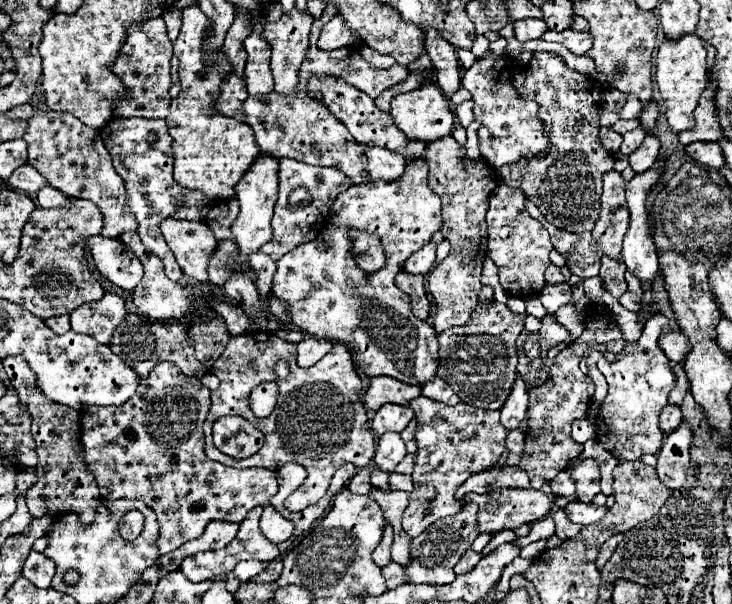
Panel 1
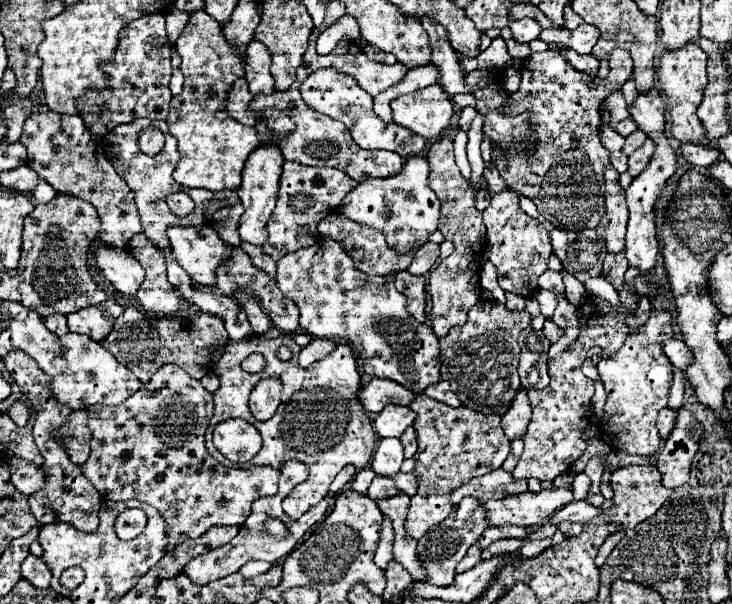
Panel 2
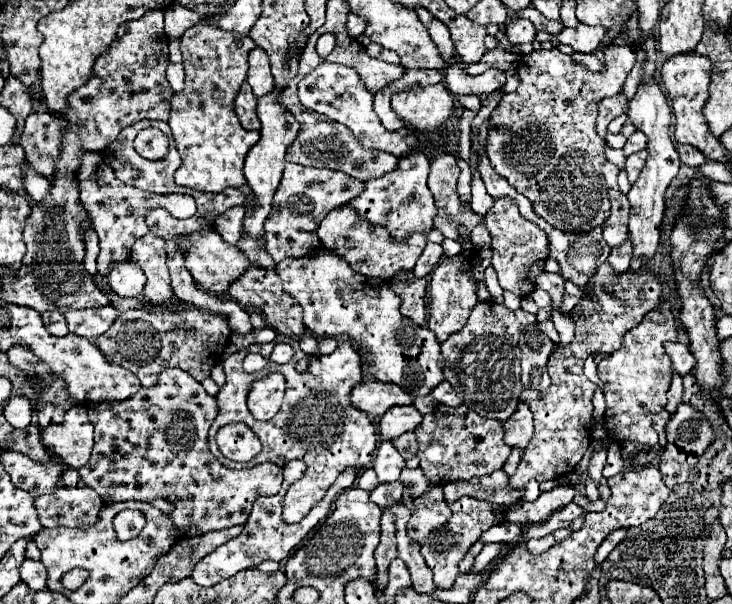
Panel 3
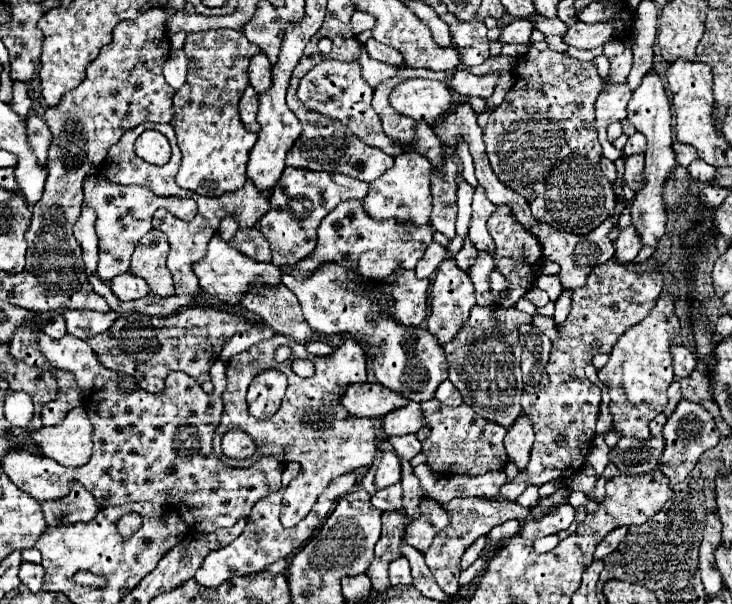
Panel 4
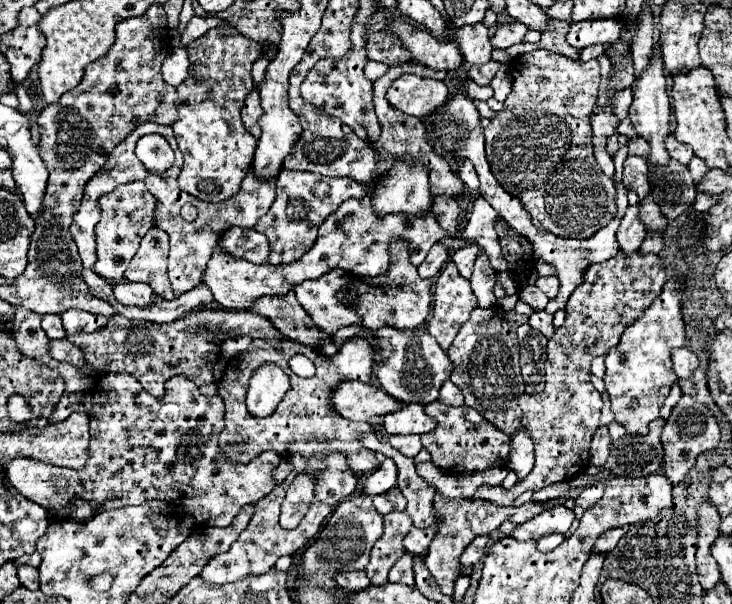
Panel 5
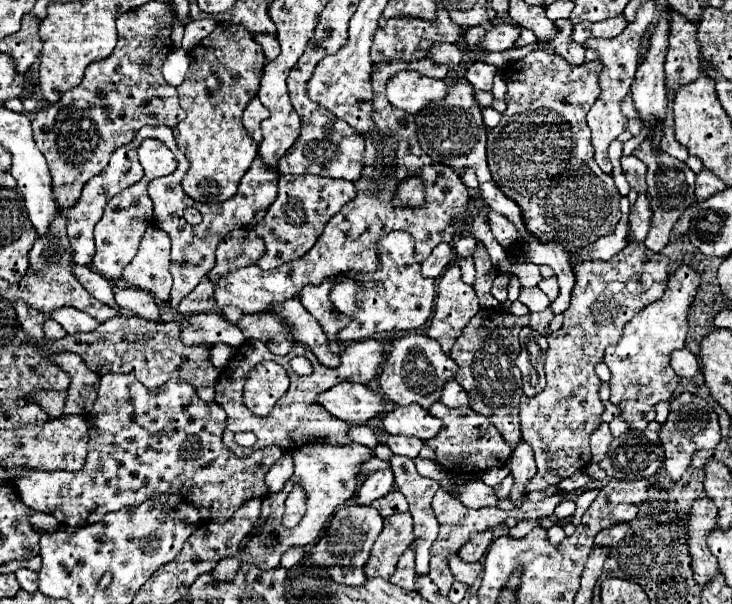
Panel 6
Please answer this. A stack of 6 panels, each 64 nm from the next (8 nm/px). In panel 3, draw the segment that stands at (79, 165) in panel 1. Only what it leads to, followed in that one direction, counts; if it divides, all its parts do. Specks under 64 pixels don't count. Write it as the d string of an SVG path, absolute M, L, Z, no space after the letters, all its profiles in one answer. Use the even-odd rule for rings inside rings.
M52 112L30 114L20 136L20 146L26 152L26 160L48 180L52 180L54 164L60 158L64 126L66 122ZM86 152L82 160L82 168L78 172L78 184L80 184L80 200L88 214L92 216L92 228L96 230L100 238L100 256L98 256L98 274L106 276L112 270L112 264L124 262L130 258L132 244L138 240L138 236L148 234L146 224L146 212L152 208L166 208L172 198L172 210L166 208L174 218L192 218L196 214L196 200L192 196L184 194L164 194L166 198L160 200L160 206L156 206L156 194L148 194L144 190L138 190L134 186L126 186L120 182L112 168L106 166L104 158L100 154Z

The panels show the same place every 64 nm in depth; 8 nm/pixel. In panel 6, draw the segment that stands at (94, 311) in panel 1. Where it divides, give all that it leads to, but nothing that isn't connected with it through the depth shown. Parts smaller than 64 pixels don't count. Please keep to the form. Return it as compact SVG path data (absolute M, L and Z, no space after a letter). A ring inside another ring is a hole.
M58 308L56 312L50 312L50 318L54 318L68 334L92 332L98 326L98 320L76 308Z

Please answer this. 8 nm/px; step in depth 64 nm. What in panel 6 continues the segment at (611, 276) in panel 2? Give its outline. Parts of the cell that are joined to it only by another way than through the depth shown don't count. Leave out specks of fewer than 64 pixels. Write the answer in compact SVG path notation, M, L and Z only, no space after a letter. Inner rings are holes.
M640 192L638 200L634 202L632 212L630 212L630 234L628 234L630 242L644 242L644 238L648 234L650 218L652 218L652 210L650 210L646 192Z

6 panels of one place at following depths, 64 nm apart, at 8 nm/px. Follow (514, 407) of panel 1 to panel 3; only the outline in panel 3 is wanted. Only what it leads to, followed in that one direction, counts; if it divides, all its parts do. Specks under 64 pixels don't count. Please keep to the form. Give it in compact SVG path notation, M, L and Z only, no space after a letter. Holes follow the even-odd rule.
M520 402L514 416L508 422L504 422L504 430L506 430L504 432L504 442L510 448L520 448L524 452L524 448L530 444L532 432L534 432L532 412L524 402Z

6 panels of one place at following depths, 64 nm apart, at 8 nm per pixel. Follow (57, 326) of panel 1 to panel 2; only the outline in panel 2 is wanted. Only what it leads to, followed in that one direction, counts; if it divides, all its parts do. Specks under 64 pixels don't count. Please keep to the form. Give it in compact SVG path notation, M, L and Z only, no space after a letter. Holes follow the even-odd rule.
M52 314L44 318L44 324L48 326L50 332L54 332L56 336L64 336L68 334L68 324L66 324L66 316L64 314Z

